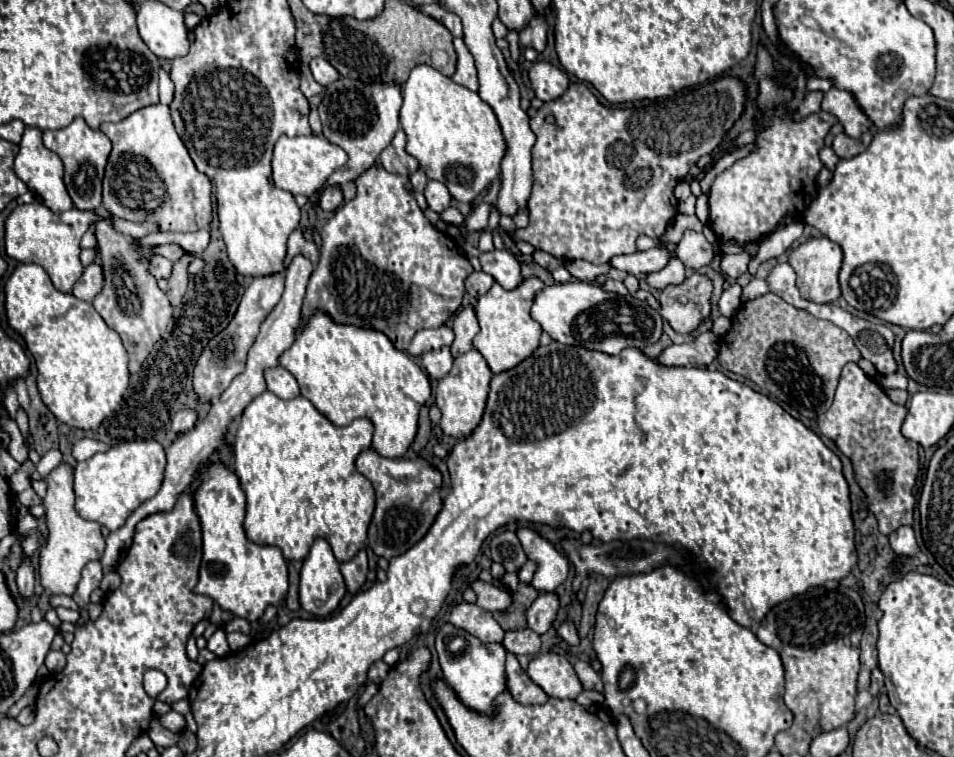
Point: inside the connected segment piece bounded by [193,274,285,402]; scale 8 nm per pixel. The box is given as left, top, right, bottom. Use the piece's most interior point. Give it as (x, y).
(221, 360)

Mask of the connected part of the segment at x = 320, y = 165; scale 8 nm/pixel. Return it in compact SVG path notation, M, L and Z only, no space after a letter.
M315 134L295 136L295 138L281 136L273 150L273 182L281 190L287 190L291 194L303 194L309 198L325 184L325 180L335 170L345 166L345 162L347 162L345 150L331 144L323 136L315 136Z

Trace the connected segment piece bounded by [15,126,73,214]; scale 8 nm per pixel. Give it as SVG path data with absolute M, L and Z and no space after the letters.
M31 126L25 128L23 140L19 144L19 154L15 156L15 174L53 212L61 214L61 212L67 212L67 210L73 208L73 202L71 202L71 198L69 198L69 194L65 190L65 184L63 184L63 162L61 162L61 158L55 152L51 152L51 150L45 148L45 144L43 144L43 132L41 130L31 128Z

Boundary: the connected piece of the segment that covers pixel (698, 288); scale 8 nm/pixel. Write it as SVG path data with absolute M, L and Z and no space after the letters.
M693 274L693 278L687 278L685 284L667 286L661 290L659 314L671 324L675 332L689 334L705 316L709 316L711 290L713 286L709 278Z

